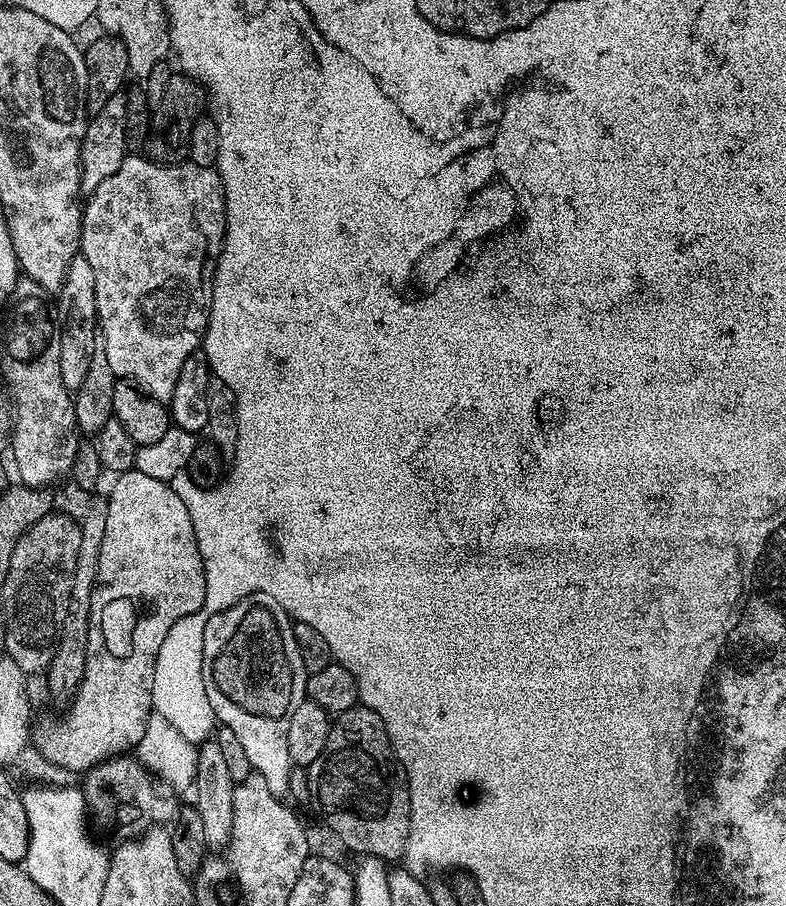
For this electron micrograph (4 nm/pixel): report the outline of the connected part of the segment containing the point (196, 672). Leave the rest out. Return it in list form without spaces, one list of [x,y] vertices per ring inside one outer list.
[[[201,610],[194,613],[194,618],[187,616],[170,626],[170,634],[166,634],[154,662],[153,709],[180,708],[180,704],[200,704],[200,708],[204,708],[204,704],[210,704],[210,698],[206,698],[206,686],[202,682],[202,642],[208,618],[209,613]]]

